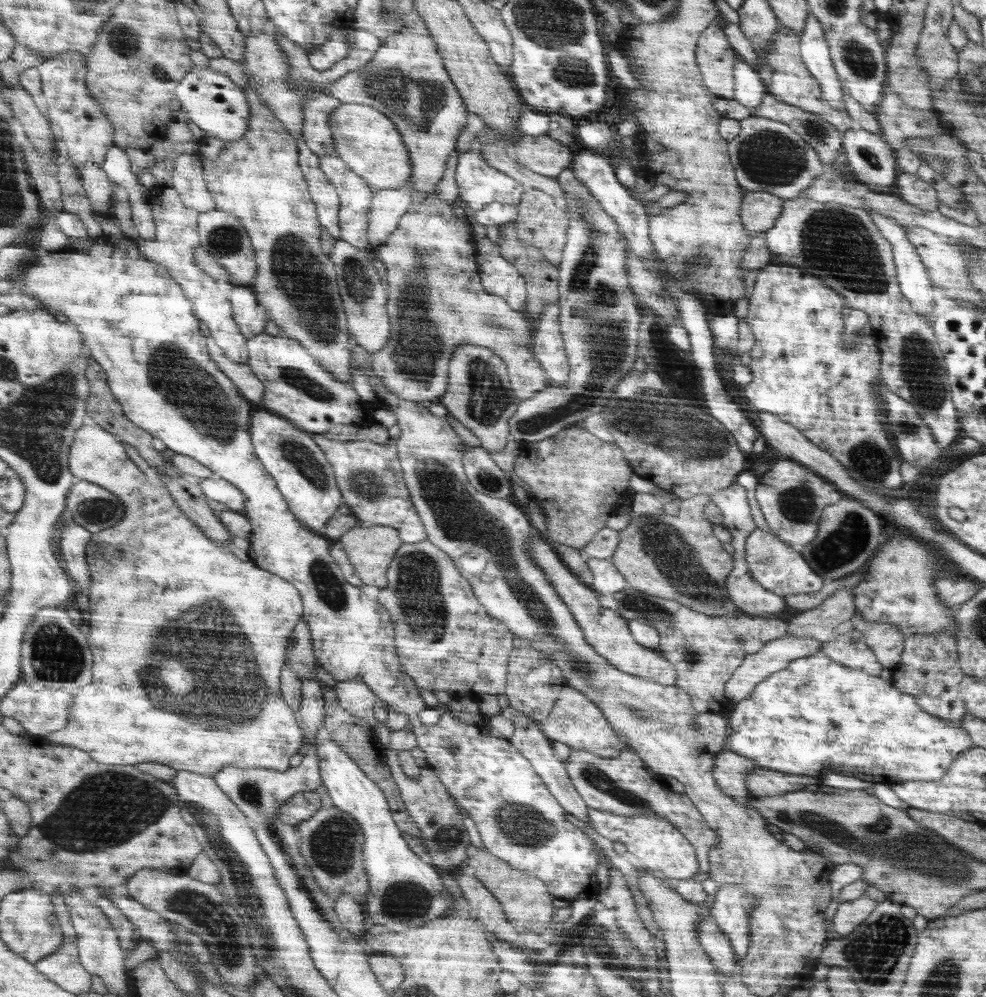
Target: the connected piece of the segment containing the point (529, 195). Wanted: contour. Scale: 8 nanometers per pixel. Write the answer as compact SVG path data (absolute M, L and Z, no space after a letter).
M538 189L523 193L523 198L517 204L518 214L516 226L519 228L519 237L528 242L529 246L536 247L542 256L557 267L563 260L563 250L566 248L567 228L569 225L566 211L554 205L552 195Z

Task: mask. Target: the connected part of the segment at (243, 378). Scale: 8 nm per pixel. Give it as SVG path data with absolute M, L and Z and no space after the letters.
M214 336L208 337L208 344L212 359L216 360L218 367L232 378L232 383L240 390L242 396L248 398L248 401L261 402L262 395L264 395L264 386L262 386L259 378L256 378L251 367L247 363L236 364L236 362L232 362L232 358L226 356Z

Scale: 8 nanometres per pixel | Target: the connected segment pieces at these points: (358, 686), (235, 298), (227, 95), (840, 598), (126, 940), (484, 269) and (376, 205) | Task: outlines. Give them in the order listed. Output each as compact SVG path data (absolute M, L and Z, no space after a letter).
M356 677L338 681L334 690L339 703L350 714L364 719L375 730L377 720L374 718L374 708L384 707L384 704L363 680Z
M227 286L231 297L235 322L240 334L252 339L265 333L264 327L269 322L268 314L258 311L258 301L255 292L249 287Z
M196 66L180 81L177 95L183 102L183 108L189 112L191 121L210 135L233 141L243 137L251 127L250 103L247 102L246 94L233 78L219 70Z
M853 587L839 588L818 607L791 619L787 632L792 636L809 636L823 643L832 637L838 624L851 620L853 614Z
M100 888L101 895L98 896L97 904L105 910L114 923L124 950L131 954L142 941L141 934L139 934L137 926L121 910L121 906L118 906L108 895L104 894L104 889L106 888Z
M486 236L476 241L476 248L476 262L484 290L503 298L512 310L522 311L528 290L526 279L519 273L519 269L514 263L508 262L500 254L498 245Z
M407 181L406 185L395 189L380 189L380 192L373 196L372 209L369 210L368 238L374 248L384 244L391 232L397 229L402 215L409 211L410 205L413 203L414 193L413 184Z

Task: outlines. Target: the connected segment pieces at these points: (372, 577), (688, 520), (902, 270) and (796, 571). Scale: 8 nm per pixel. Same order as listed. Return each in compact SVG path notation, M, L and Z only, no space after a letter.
M358 526L349 530L337 541L338 545L348 554L350 562L366 587L376 590L376 588L384 588L389 585L387 570L390 568L397 550L403 546L403 539L400 538L399 531L389 526Z
M699 497L695 501L682 505L678 516L664 512L648 516L634 516L632 523L619 531L619 543L612 555L612 561L620 574L628 579L629 584L642 592L667 598L678 602L694 611L708 616L724 616L726 614L742 614L736 604L732 604L727 581L732 570L732 558L722 548L715 534L710 532L712 521L705 516L705 503L711 502L709 497Z
M876 211L869 212L874 224L879 228L882 236L891 244L893 252L893 261L896 264L896 274L900 274L900 286L904 286L904 294L908 300L916 302L914 310L920 310L920 315L932 314L934 310L934 286L929 279L928 269L924 266L920 255L916 252L914 245L908 240L907 232L893 218L877 213Z
M755 530L746 537L746 562L752 578L768 590L787 597L794 594L810 594L818 592L824 585L823 578L808 566L799 548L781 541L776 535L765 531Z

